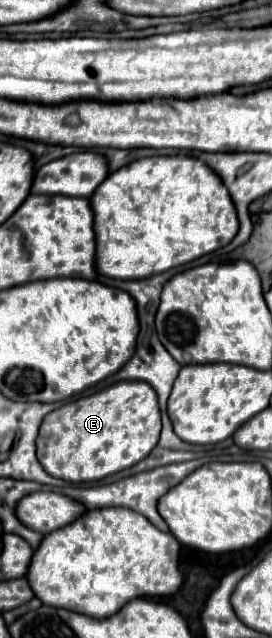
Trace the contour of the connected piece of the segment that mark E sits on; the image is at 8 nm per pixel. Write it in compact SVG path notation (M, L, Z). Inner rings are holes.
M119 381L99 393L93 393L89 397L79 397L51 411L43 419L39 429L37 457L43 469L57 479L71 481L71 483L99 481L107 475L129 469L141 459L145 459L151 453L151 449L157 445L159 433L161 433L161 413L159 413L157 395L153 387L143 381Z

